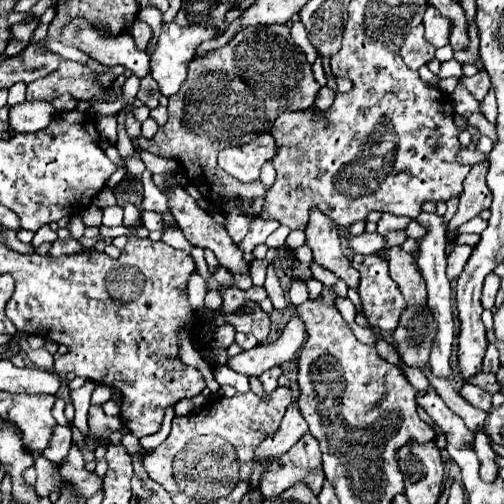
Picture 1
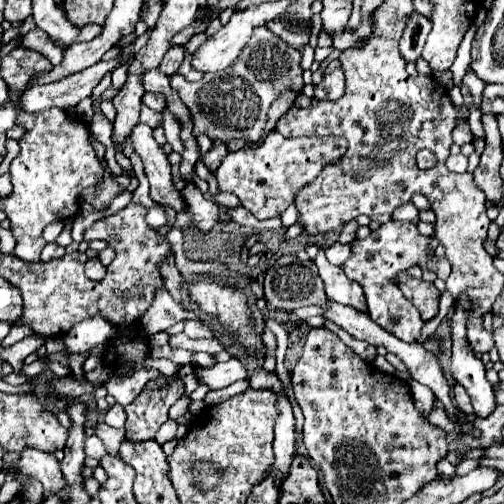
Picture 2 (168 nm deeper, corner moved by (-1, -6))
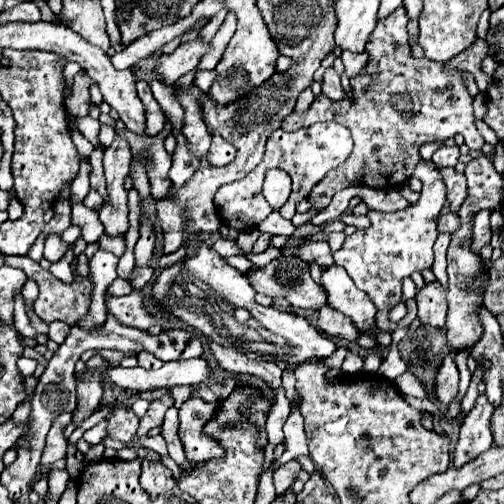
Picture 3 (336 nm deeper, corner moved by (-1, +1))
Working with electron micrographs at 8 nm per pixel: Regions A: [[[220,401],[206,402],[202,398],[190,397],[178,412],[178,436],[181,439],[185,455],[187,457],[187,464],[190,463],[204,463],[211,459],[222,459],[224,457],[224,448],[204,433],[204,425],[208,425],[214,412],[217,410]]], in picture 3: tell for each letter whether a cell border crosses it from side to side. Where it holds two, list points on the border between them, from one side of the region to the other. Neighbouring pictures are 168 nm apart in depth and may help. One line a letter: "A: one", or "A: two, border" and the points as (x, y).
A: one

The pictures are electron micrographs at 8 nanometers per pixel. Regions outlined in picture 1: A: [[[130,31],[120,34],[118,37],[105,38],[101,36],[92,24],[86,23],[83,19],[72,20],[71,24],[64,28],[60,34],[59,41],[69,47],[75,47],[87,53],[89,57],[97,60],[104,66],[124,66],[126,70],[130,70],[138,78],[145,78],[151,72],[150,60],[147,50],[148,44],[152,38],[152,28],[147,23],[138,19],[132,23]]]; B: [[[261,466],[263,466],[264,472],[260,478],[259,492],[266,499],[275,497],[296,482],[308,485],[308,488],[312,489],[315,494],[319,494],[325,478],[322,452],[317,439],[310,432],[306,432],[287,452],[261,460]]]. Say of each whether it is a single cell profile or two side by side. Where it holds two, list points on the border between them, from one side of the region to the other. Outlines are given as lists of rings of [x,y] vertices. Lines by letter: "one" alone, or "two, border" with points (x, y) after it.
A: two, border (127, 33), (133, 38), (133, 43), (138, 49), (145, 50)
B: one

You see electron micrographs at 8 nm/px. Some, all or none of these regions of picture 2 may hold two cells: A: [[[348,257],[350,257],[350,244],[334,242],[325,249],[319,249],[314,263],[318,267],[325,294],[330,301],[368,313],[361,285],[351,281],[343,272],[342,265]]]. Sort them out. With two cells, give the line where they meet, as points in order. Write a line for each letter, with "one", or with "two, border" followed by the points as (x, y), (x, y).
A: two, border (324, 249), (325, 257), (333, 264), (341, 266)

